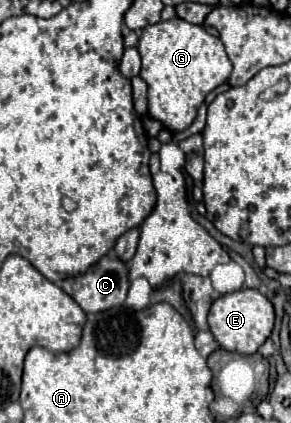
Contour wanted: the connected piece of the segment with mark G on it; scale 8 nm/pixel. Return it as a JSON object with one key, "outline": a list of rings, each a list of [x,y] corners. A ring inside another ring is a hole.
{"outline":[[[182,18],[146,26],[136,48],[142,56],[140,78],[148,84],[148,112],[170,132],[186,130],[194,122],[206,94],[224,84],[232,72],[232,62],[220,38]]]}

